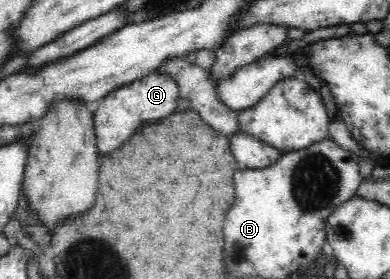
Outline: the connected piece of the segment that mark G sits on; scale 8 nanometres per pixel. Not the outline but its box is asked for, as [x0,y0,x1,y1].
[93,71,179,157]

